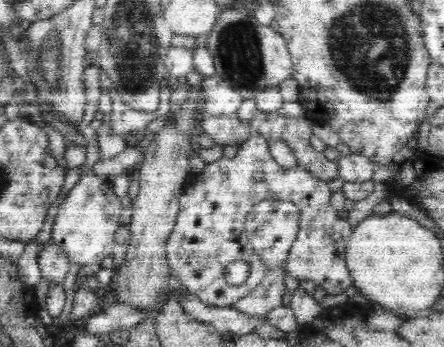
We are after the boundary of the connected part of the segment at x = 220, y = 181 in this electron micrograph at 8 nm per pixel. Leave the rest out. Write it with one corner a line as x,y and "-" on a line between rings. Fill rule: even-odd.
255,133
237,147
235,158
207,163
196,182
179,198
178,216
166,242
171,275
204,304
232,307
260,284
267,271
267,265
254,251
244,231
248,213
260,201
290,201
300,208
300,230
282,266
284,271
299,280
312,280
332,296
344,294
346,288
354,285
345,261
347,240
353,227
348,219
338,217
338,211
330,204
329,182
312,176
298,165
288,170
282,168
272,159
269,142
-
256,172
260,178
256,178
-
236,260
247,262
251,269
244,284
232,286
226,281
224,270

